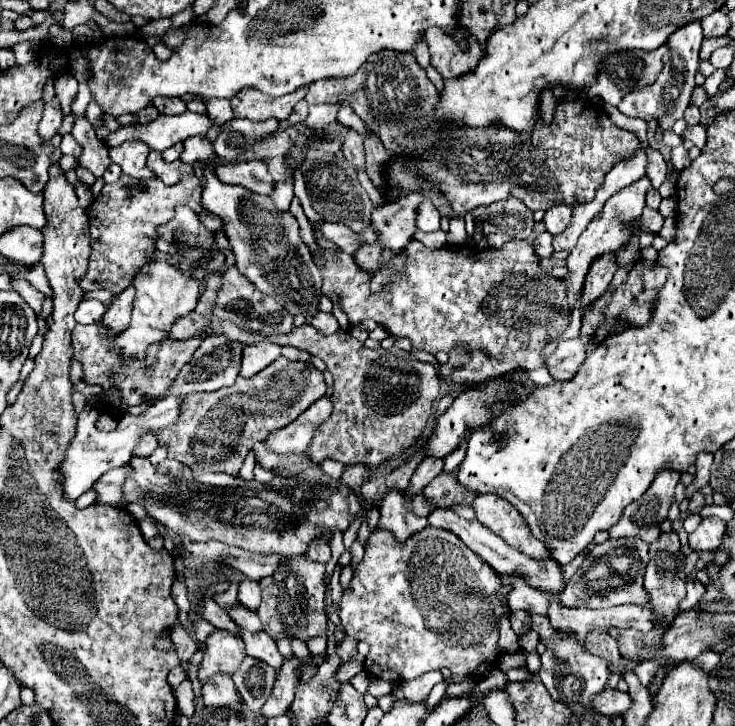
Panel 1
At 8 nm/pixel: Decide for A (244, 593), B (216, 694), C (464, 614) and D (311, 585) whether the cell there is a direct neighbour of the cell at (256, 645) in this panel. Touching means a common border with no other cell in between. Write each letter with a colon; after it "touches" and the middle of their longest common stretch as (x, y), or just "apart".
A: apart
B: apart
C: apart
D: touches (269, 635)

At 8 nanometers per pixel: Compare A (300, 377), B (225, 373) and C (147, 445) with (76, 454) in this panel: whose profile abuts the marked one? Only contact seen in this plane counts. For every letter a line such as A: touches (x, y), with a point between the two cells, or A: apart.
A: touches (177, 420)
B: touches (175, 394)
C: touches (139, 441)

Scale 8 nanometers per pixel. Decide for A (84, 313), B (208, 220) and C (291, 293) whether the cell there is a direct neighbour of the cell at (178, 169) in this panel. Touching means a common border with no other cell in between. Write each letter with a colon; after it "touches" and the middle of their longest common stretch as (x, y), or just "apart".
A: apart
B: apart
C: touches (185, 162)

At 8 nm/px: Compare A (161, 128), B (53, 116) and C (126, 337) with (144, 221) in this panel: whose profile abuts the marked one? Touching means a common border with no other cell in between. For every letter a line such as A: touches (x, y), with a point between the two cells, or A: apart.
A: apart
B: apart
C: touches (142, 264)

